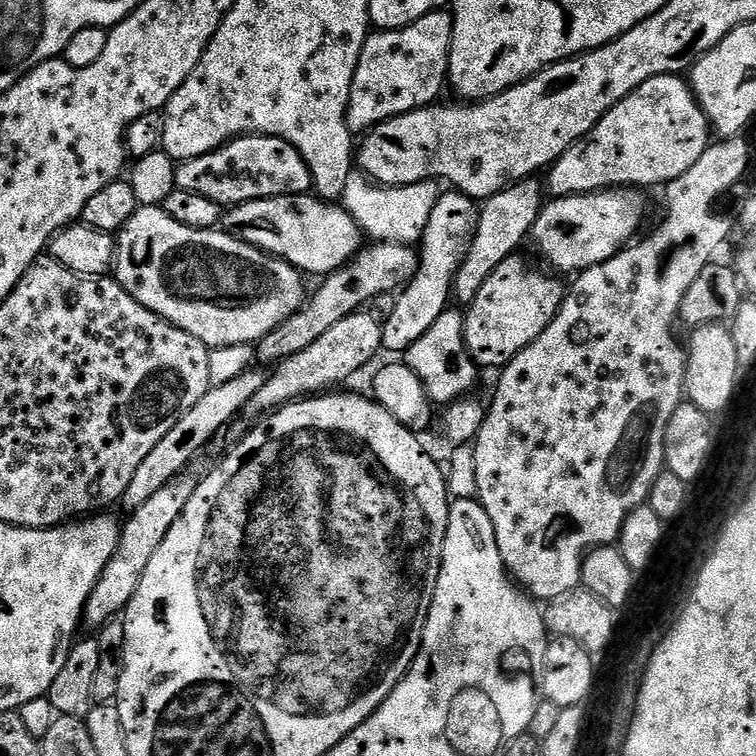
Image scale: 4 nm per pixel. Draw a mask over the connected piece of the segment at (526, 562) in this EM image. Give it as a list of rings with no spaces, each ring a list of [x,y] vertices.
[[[743,135],[717,139],[708,145],[702,158],[698,158],[698,162],[694,162],[694,166],[690,166],[686,174],[671,180],[666,185],[668,213],[665,214],[664,221],[645,240],[637,239],[614,258],[598,266],[590,266],[579,273],[573,279],[576,281],[573,282],[572,288],[570,284],[565,291],[562,306],[550,322],[550,326],[546,326],[546,330],[542,330],[540,337],[530,342],[530,346],[526,346],[517,356],[514,356],[499,373],[500,381],[496,384],[492,405],[490,403],[487,405],[484,421],[472,448],[474,470],[478,470],[478,490],[475,499],[480,501],[486,514],[490,514],[490,522],[494,522],[498,550],[502,554],[502,562],[508,569],[509,577],[521,589],[526,590],[529,597],[537,601],[557,600],[558,597],[577,591],[581,587],[580,575],[585,556],[594,548],[612,546],[619,541],[620,531],[626,518],[635,508],[641,508],[646,503],[654,482],[661,472],[665,471],[666,426],[670,426],[670,414],[674,414],[674,410],[686,396],[684,383],[686,348],[681,341],[680,344],[676,341],[682,298],[686,298],[686,290],[694,286],[694,278],[698,278],[698,274],[702,274],[702,270],[706,270],[706,266],[719,257],[716,255],[719,254],[720,247],[728,240],[728,220],[716,213],[716,203],[748,172],[748,163],[752,160],[752,148],[744,139]]]

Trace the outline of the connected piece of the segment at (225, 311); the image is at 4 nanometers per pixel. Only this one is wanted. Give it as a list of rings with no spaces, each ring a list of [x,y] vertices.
[[[140,206],[116,236],[114,279],[163,320],[194,334],[209,349],[235,344],[255,345],[270,330],[290,318],[304,305],[306,291],[300,269],[285,260],[258,250],[223,230],[191,228],[174,222],[160,206]]]

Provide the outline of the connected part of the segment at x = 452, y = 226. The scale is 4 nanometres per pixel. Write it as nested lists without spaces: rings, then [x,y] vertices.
[[[453,188],[441,193],[418,246],[419,268],[414,278],[407,281],[394,298],[397,298],[394,306],[387,318],[383,319],[382,342],[385,353],[407,353],[410,346],[422,338],[442,313],[447,311],[452,298],[452,284],[468,253],[478,216],[479,207],[472,197]]]

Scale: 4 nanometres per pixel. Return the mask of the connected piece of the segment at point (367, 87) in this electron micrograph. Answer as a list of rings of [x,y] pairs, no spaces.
[[[437,10],[405,28],[376,30],[369,35],[350,86],[346,122],[352,133],[367,134],[382,122],[427,108],[441,99],[440,91],[446,88],[448,78],[452,21],[451,11]]]

